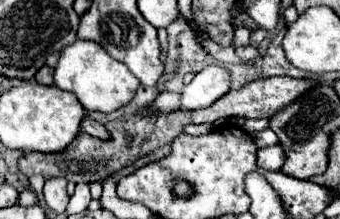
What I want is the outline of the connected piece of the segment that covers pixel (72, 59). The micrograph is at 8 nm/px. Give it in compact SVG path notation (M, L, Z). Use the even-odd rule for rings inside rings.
M76 40L74 44L70 44L62 50L60 62L54 72L54 86L58 86L60 90L74 92L76 98L80 100L80 104L88 112L108 114L108 112L114 112L114 110L126 106L134 98L136 90L140 88L140 80L128 70L126 64L112 58L96 42Z

